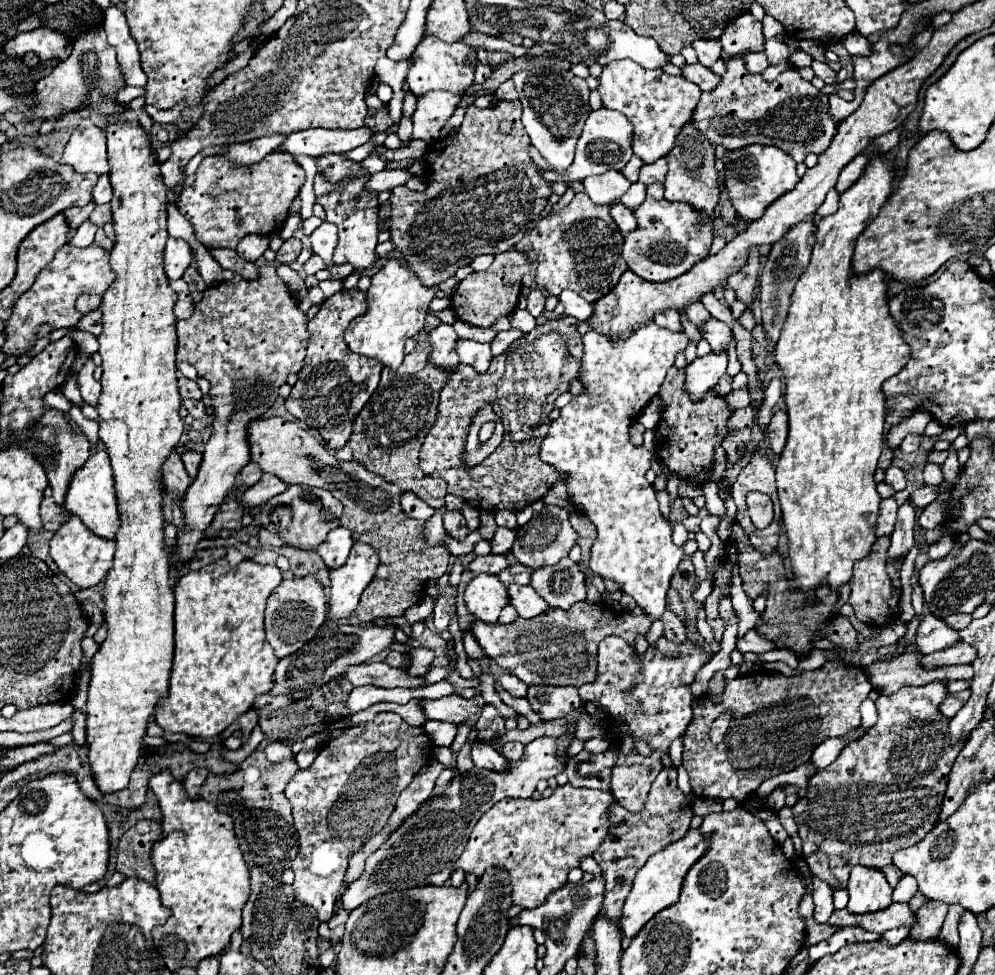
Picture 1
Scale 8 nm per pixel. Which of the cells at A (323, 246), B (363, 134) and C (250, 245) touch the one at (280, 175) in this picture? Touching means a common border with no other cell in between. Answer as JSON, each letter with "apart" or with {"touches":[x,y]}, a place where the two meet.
{"A":"apart","B":{"touches":[285,152]},"C":{"touches":[250,234]}}

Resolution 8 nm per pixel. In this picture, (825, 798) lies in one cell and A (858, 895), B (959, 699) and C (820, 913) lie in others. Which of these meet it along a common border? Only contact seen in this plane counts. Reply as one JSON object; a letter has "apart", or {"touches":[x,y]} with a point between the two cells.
{"A":{"touches":[850,872]},"B":{"touches":[940,710]},"C":{"touches":[823,880]}}

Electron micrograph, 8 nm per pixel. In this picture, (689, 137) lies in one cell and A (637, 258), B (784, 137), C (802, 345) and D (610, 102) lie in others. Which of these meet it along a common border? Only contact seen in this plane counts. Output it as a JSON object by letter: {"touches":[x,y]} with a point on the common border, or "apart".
{"A":{"touches":[685,202]},"B":{"touches":[702,133]},"C":"apart","D":{"touches":[676,136]}}

